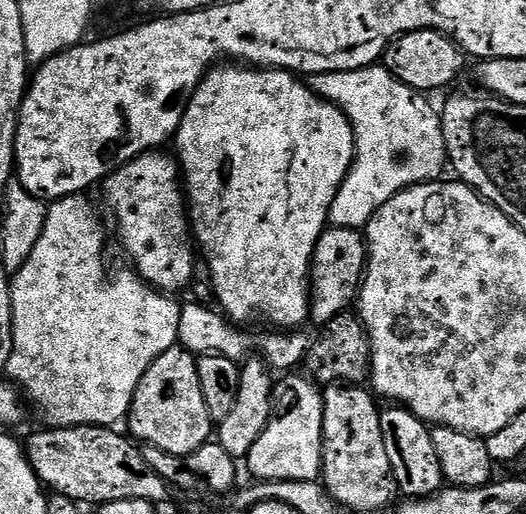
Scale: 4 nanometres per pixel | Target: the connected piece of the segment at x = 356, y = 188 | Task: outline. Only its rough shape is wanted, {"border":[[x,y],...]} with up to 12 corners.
{"border":[[382,66],[306,83],[356,156],[333,228],[367,228],[449,167],[441,113]]}

